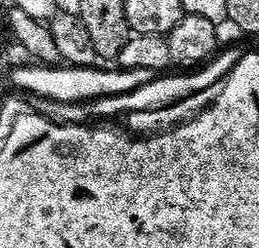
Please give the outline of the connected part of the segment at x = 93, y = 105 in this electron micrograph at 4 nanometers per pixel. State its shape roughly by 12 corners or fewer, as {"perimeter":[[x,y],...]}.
{"perimeter":[[223,48],[198,70],[158,75],[124,94],[48,99],[53,124],[102,121],[158,109],[215,86],[241,48]]}

